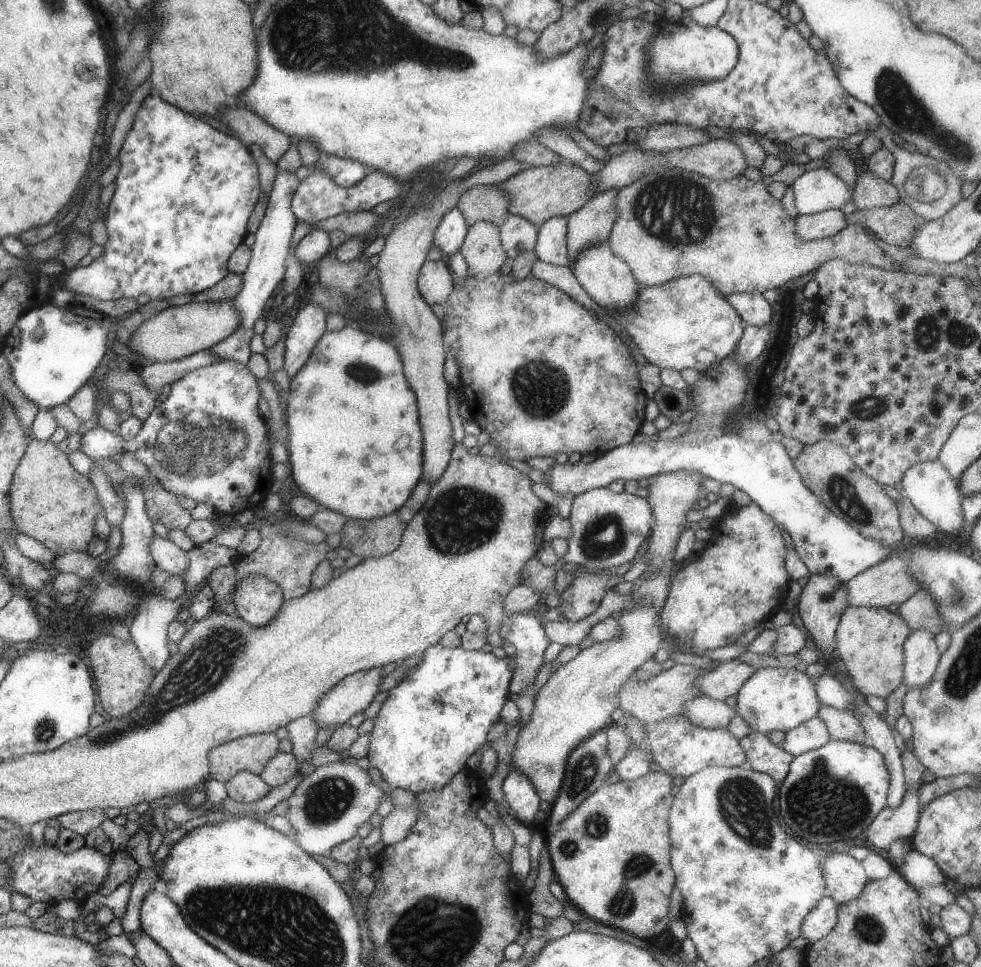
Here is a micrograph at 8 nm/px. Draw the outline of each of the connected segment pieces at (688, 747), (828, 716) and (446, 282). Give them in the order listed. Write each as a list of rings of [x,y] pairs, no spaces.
[[[683,714],[664,718],[649,732],[652,760],[670,776],[695,775],[706,767],[742,767],[746,765],[747,753],[740,741],[728,729],[708,729],[694,724]]]
[[[823,705],[817,715],[824,724],[827,724],[830,740],[850,741],[864,745],[867,732],[854,713]]]
[[[427,260],[419,271],[419,291],[431,306],[444,305],[452,296],[452,274],[442,260]]]

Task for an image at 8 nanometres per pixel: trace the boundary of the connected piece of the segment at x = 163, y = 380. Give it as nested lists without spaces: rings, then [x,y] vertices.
[[[209,349],[173,361],[156,362],[149,366],[139,366],[138,374],[144,380],[146,388],[152,392],[159,392],[166,384],[172,384],[193,370],[222,362],[224,358],[214,356]]]

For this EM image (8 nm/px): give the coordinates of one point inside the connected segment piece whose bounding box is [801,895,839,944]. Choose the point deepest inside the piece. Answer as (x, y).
(821, 920)

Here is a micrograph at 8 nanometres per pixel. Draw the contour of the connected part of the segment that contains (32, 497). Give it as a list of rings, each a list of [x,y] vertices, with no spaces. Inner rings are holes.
[[[34,440],[15,474],[12,512],[21,532],[41,540],[58,556],[89,552],[96,538],[96,520],[106,512],[97,486],[74,468],[68,452],[51,441]]]

